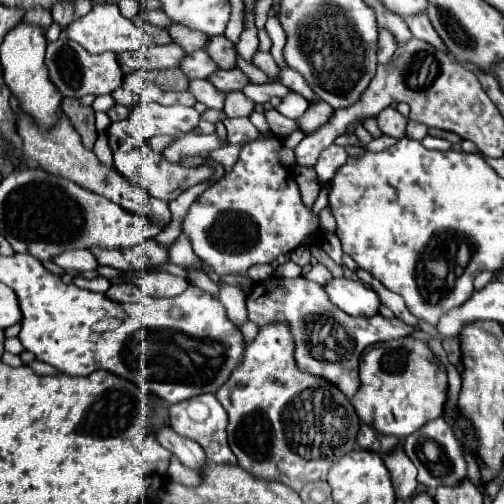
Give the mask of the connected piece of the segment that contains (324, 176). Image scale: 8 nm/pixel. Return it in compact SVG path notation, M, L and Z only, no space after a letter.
M331 144L327 150L321 152L317 164L315 164L315 170L317 170L317 176L319 176L319 182L325 184L329 178L333 178L333 174L337 174L337 170L347 162L347 154L341 146L335 146Z

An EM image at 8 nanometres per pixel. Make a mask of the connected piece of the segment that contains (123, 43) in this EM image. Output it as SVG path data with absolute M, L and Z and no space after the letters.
M95 4L91 8L91 12L81 16L77 22L73 22L73 26L69 26L69 30L65 30L65 34L69 40L75 40L77 44L81 44L89 54L115 52L117 56L121 56L123 52L151 46L149 34L143 28L139 28L133 20L127 20L115 4Z

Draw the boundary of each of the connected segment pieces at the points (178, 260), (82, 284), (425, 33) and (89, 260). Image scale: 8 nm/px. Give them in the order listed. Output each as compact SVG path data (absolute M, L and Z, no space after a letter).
M181 232L179 240L175 240L171 244L171 248L169 248L169 262L184 268L195 267L205 273L200 260L197 259L199 258L194 254L193 248L191 248L191 238L185 232Z
M97 276L97 278L93 278L93 280L75 278L73 284L79 286L79 288L85 288L85 290L91 290L91 292L107 292L107 288L111 286L111 282L105 280L105 278L101 278L101 276Z
M419 14L417 18L405 18L405 22L415 38L421 38L423 42L429 42L431 46L447 52L447 46L443 46L443 40L439 38L439 34L435 32L435 28L431 26L431 22L425 14Z
M73 250L73 252L65 252L59 258L53 260L57 266L61 266L63 270L77 270L77 272L87 272L87 270L95 270L99 264L95 260L95 256L89 250Z

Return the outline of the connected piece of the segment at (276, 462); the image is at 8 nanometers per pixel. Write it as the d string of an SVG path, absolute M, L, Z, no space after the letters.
M285 324L259 328L241 364L215 396L229 414L229 446L239 466L255 478L281 482L295 492L309 482L327 480L329 468L357 444L361 422L351 402L331 382L297 370L293 336Z

